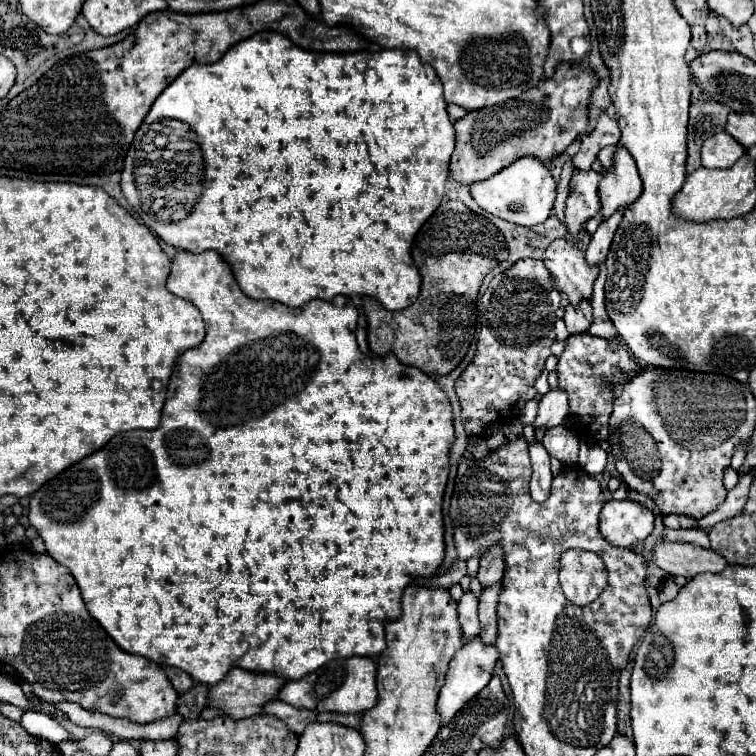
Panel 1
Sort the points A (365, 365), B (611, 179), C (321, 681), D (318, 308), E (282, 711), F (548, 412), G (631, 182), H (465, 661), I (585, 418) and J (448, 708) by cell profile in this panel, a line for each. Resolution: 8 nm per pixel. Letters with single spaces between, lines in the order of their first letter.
A D
B G
C
E
F
H J
I

